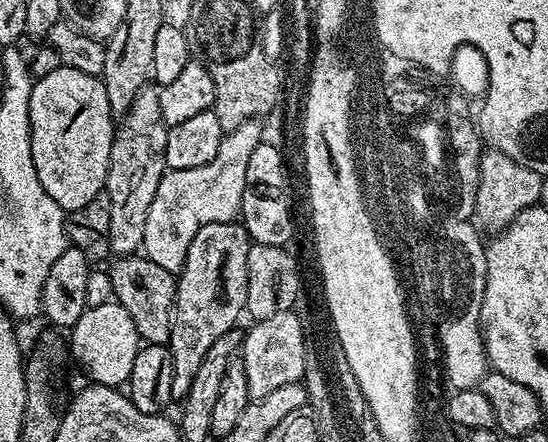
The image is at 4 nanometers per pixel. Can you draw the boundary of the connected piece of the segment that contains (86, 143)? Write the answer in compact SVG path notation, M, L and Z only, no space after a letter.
M56 65L53 71L45 73L32 84L30 105L30 149L34 157L34 169L38 173L38 181L42 181L42 189L58 201L58 205L66 213L82 209L82 205L90 205L90 201L100 199L105 190L107 171L110 169L111 147L114 136L114 116L110 109L110 101L106 98L103 78L82 73L82 69Z

